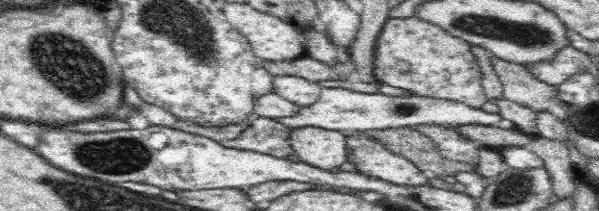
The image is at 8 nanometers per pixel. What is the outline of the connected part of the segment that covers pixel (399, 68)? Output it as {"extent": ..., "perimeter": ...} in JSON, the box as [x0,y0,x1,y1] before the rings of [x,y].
{"extent":[374,16,489,109],"perimeter":[[[414,16],[388,18],[374,48],[376,81],[393,88],[410,90],[416,97],[459,102],[478,109],[489,100],[482,87],[482,72],[471,44],[464,43]]]}

